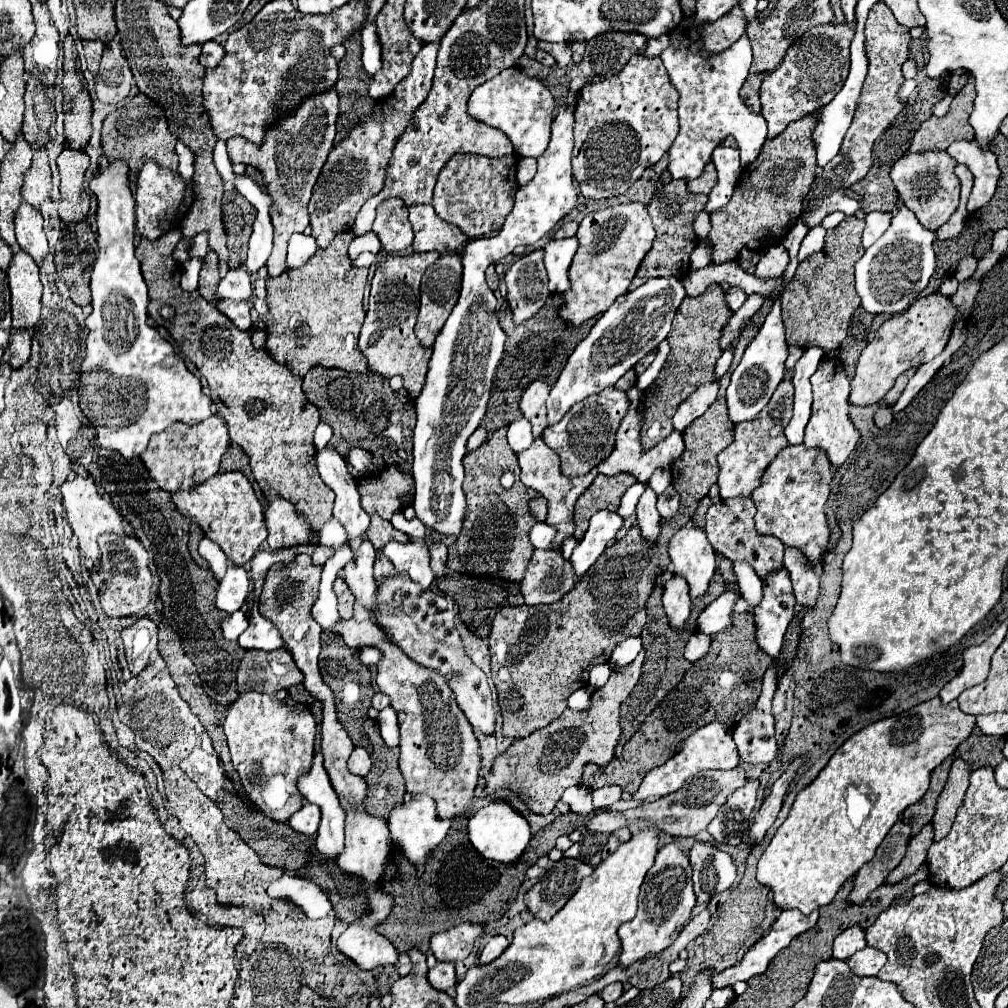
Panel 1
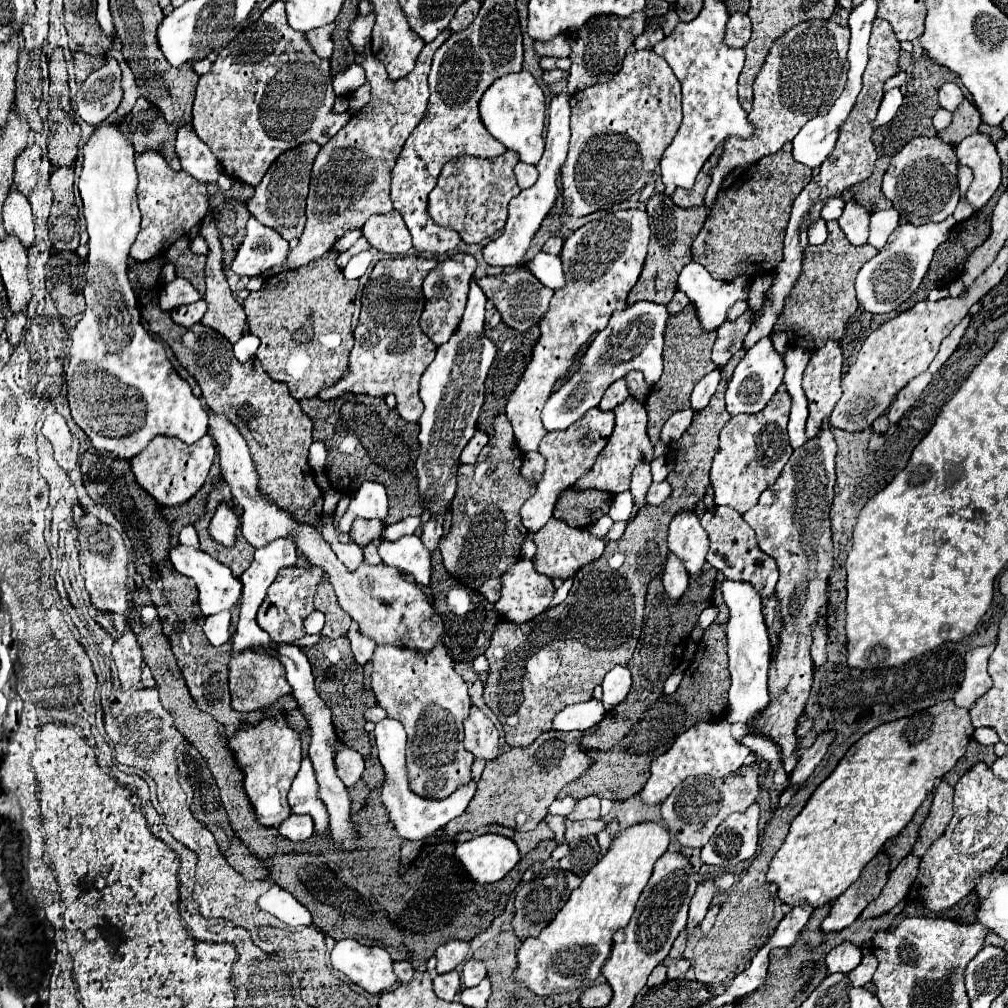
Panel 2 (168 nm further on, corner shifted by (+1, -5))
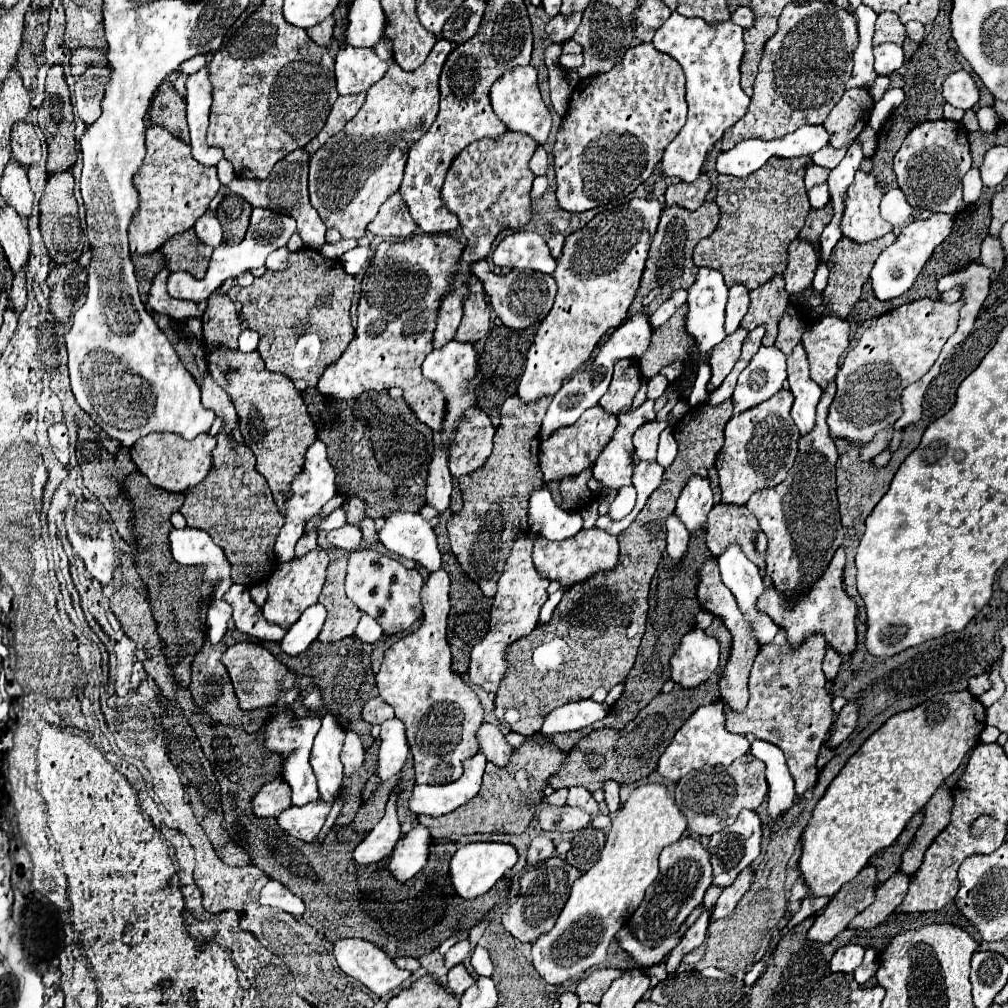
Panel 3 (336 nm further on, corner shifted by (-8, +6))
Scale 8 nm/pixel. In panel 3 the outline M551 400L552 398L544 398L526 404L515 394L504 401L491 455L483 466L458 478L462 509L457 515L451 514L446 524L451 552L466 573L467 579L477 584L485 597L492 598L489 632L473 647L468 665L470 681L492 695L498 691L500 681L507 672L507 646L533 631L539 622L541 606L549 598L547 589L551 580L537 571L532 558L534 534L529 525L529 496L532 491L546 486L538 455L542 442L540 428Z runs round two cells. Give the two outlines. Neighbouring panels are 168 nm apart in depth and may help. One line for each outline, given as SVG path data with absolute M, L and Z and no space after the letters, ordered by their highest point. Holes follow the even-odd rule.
M516 394L507 398L500 410L500 424L496 428L491 455L487 457L487 460L485 461L483 466L475 469L475 471L471 473L467 473L466 475L458 478L458 487L462 495L462 509L461 511L458 511L457 515L451 514L450 518L448 518L446 531L449 535L448 538L451 552L453 552L453 555L455 555L455 558L457 558L458 564L460 564L460 567L463 568L463 571L466 573L467 579L469 579L469 581L473 582L474 584L477 584L478 588L480 588L480 591L482 591L485 597L492 598L494 597L494 595L496 595L496 591L498 589L498 581L503 573L505 563L507 562L507 557L509 557L509 552L511 552L513 544L517 541L517 539L520 539L521 536L527 536L531 533L529 525L529 496L531 495L532 491L536 491L537 489L546 486L543 474L541 472L541 467L539 466L538 455L540 444L542 442L542 440L540 440L540 428L543 422L543 418L545 418L545 415L547 413L547 408L551 403L551 400L552 398L544 398L539 399L539 401L536 401L534 403L526 404L521 402L521 399Z
M530 533L521 536L513 544L498 581L496 595L492 597L489 632L471 651L468 665L469 679L492 695L498 691L500 681L507 672L508 664L505 660L507 646L533 631L539 622L541 606L549 598L547 589L551 580L535 568L532 558L533 538L534 534Z

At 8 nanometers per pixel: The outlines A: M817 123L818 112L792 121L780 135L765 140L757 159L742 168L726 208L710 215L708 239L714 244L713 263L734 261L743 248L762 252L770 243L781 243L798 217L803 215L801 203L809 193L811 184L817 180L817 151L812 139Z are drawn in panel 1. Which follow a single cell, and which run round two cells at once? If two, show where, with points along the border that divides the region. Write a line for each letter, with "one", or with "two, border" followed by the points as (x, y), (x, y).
A: one

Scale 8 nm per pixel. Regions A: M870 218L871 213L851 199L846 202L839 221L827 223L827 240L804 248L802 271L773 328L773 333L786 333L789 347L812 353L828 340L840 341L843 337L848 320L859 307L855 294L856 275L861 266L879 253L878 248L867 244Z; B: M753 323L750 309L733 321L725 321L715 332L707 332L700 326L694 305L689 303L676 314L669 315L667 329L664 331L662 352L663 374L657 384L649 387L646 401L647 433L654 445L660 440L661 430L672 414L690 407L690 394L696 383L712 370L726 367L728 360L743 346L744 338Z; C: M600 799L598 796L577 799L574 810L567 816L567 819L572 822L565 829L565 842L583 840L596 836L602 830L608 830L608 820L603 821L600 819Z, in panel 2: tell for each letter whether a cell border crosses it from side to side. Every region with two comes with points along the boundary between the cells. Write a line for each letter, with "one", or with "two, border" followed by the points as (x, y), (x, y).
A: two, border (839, 221), (839, 229), (850, 243), (864, 245), (866, 242)
B: two, border (717, 331), (710, 355), (710, 359), (716, 368)
C: two, border (599, 819), (582, 818), (572, 821)

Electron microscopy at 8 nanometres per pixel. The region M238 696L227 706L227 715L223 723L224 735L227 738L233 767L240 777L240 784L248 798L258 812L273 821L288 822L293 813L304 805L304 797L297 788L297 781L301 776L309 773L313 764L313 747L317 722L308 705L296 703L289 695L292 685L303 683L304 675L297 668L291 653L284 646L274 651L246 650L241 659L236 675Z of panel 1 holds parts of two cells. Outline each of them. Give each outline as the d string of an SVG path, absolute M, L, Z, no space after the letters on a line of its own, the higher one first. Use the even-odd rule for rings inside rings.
M284 646L274 651L246 650L236 675L238 692L258 691L273 694L280 690L289 690L292 685L303 683L304 675L297 668L291 653Z
M285 689L273 694L258 693L258 691L238 692L236 701L232 701L227 706L223 730L233 767L240 777L240 784L246 793L248 803L268 819L282 823L288 822L291 815L303 807L305 800L297 788L297 781L311 770L315 756L313 747L317 724L308 705L293 701L288 690Z

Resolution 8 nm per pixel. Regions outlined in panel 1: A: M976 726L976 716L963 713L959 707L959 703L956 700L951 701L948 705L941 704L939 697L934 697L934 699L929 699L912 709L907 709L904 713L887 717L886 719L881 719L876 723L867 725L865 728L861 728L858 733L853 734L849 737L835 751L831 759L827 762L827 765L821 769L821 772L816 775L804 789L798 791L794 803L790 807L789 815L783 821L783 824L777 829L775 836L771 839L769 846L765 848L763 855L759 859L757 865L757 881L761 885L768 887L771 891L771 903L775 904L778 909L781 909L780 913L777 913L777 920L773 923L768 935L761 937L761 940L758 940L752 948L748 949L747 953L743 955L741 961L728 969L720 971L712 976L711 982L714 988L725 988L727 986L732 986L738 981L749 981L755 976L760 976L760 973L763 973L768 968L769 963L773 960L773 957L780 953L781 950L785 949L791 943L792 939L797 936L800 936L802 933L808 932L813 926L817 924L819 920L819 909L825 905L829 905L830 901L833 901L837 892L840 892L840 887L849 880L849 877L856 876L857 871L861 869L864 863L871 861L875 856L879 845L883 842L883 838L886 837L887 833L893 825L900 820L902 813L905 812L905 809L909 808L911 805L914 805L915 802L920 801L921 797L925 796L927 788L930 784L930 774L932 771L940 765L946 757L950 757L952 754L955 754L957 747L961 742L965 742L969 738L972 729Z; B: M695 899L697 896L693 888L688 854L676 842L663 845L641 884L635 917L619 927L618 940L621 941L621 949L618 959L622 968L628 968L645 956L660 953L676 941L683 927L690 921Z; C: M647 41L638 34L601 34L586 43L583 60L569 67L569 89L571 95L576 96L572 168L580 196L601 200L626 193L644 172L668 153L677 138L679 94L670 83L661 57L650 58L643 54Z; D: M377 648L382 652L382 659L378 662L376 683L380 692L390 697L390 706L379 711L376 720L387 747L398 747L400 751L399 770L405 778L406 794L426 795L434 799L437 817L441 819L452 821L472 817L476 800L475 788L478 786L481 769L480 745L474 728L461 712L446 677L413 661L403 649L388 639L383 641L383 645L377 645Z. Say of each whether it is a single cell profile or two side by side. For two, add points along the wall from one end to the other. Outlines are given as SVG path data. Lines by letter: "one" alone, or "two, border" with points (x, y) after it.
A: two, border (817, 910), (812, 910), (808, 914), (796, 908), (783, 909), (781, 911)
B: one
C: two, border (642, 53), (635, 54), (612, 76), (585, 84), (575, 95)
D: two, border (390, 705), (396, 712), (398, 721), (398, 746)

